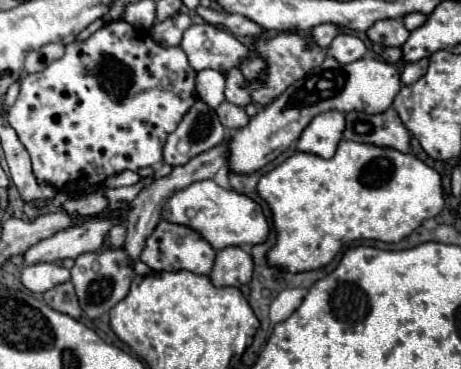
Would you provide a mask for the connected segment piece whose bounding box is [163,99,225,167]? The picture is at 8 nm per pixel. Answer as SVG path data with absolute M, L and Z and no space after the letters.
M201 99L185 113L179 127L167 137L163 147L163 161L171 167L185 165L195 155L219 145L225 137L225 127L219 123L215 111Z

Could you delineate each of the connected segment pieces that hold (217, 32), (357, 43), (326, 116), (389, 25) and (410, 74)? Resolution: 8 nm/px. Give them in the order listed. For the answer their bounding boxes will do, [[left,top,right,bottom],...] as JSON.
[[181,23,251,73],[329,33,367,63],[297,111,345,157],[367,19,409,47],[401,59,429,85]]

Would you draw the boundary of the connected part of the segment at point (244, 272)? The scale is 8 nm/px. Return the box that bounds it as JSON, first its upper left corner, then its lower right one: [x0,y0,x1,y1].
[211,247,253,287]

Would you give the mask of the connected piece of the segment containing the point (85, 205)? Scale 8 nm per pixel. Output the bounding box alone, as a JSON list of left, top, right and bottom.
[61,191,107,215]

